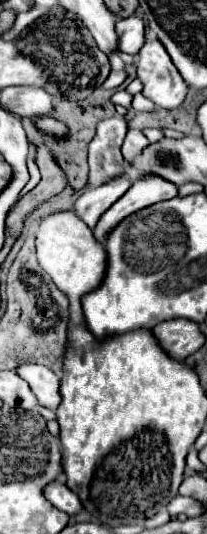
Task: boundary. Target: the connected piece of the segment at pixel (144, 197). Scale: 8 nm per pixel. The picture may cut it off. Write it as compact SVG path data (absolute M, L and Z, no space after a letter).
M141 177L141 181L133 181L133 185L129 187L129 191L111 205L109 211L103 213L103 217L99 219L97 227L95 227L95 237L99 241L103 241L109 233L109 229L113 229L121 219L125 219L127 215L149 207L153 203L165 201L165 199L173 199L177 197L179 187L173 185L171 181L165 181L163 177Z

